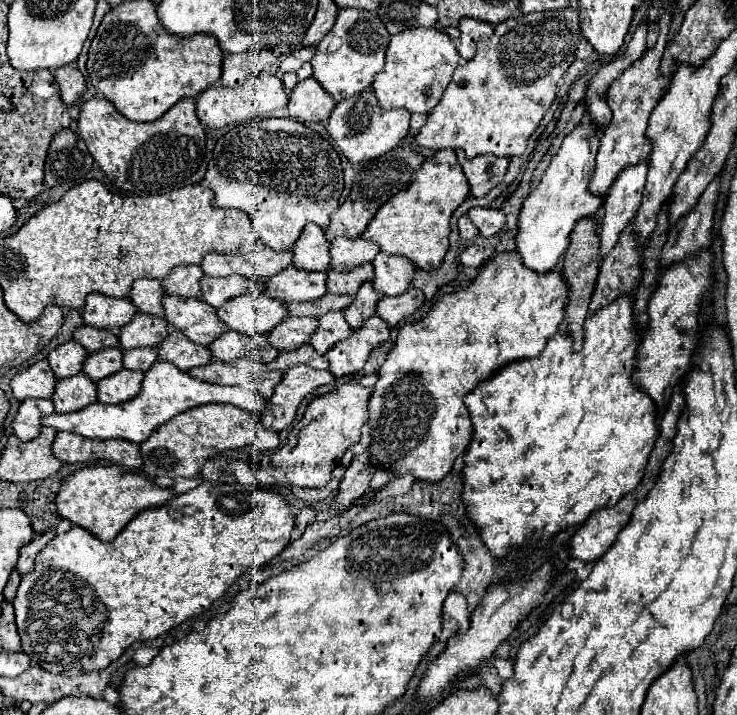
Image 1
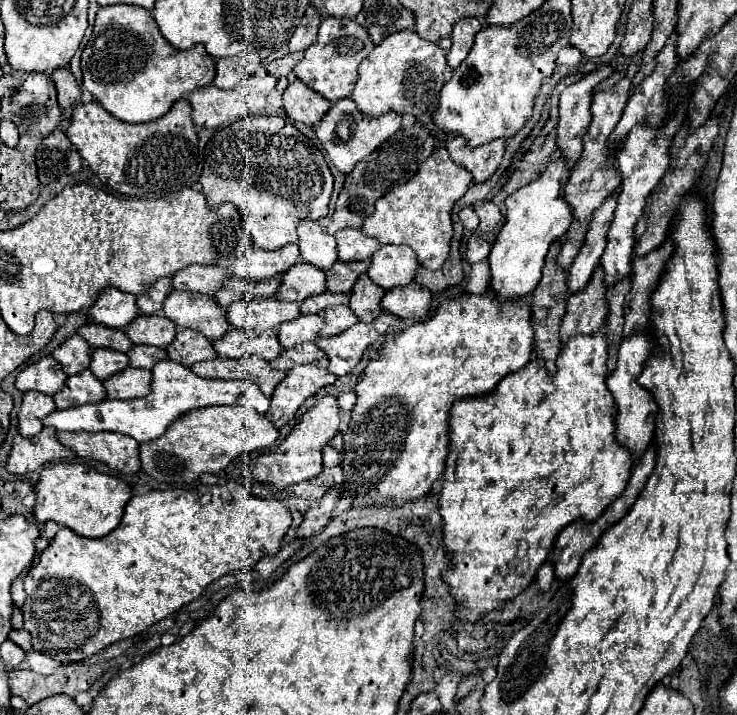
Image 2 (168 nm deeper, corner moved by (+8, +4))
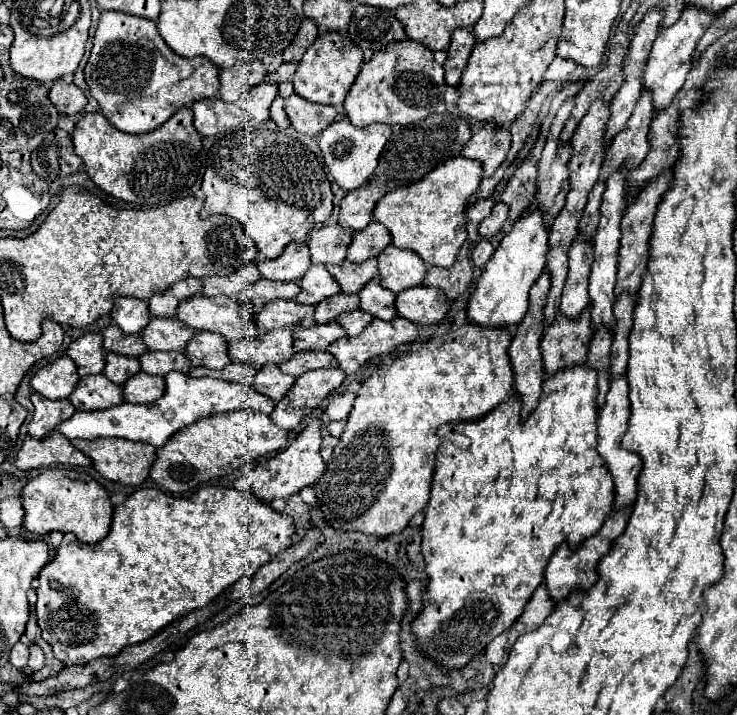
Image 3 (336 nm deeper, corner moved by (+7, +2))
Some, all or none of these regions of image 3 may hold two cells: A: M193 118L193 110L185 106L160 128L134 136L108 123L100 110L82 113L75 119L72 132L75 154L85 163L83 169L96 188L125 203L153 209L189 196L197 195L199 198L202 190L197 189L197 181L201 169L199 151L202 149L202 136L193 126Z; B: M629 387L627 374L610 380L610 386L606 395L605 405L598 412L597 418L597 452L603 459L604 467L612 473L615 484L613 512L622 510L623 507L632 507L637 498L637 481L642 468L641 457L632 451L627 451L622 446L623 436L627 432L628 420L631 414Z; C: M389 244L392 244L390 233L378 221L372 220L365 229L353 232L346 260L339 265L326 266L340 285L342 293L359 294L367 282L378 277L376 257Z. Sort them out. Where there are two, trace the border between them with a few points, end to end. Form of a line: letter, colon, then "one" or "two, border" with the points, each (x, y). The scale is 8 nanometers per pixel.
A: one
B: one
C: two, border (375, 258), (371, 257), (361, 262), (346, 260)

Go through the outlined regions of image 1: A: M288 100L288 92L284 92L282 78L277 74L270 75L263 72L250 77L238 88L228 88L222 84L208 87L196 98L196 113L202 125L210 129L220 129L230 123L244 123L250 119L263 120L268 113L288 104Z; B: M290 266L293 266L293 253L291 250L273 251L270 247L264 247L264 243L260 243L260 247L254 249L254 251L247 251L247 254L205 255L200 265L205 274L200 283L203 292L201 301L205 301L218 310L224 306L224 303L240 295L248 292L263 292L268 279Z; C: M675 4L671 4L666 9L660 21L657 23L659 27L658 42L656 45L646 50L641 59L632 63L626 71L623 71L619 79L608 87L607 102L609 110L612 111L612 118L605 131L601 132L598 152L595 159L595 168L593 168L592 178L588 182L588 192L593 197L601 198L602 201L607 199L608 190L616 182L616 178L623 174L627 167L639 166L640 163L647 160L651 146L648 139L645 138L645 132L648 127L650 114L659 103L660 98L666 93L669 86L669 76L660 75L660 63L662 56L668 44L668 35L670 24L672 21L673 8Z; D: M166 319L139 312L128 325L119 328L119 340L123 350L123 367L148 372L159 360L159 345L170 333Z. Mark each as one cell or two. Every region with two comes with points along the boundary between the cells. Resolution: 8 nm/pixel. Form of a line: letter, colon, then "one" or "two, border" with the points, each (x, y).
A: one
B: two, border (205, 276), (226, 277), (229, 274), (235, 273), (252, 279), (266, 280)
C: one
D: two, border (157, 348), (154, 345), (130, 348), (123, 351)

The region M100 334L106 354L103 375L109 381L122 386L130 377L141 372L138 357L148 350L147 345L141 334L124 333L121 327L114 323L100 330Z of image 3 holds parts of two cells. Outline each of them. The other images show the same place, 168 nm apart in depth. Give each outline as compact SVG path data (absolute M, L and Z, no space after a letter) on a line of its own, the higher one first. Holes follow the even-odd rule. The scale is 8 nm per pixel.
M109 324L106 328L100 330L100 334L105 354L119 354L138 358L148 350L141 334L129 335L129 333L124 333L117 324Z
M106 354L105 367L103 375L109 381L122 386L130 377L141 372L139 358L131 356L122 356L119 354Z

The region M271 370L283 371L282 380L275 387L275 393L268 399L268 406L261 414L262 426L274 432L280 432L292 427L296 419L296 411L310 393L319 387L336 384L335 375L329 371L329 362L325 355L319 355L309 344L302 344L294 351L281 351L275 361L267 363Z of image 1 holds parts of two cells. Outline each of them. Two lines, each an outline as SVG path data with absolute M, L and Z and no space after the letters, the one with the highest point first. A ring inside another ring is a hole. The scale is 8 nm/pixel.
M302 344L294 351L281 351L275 361L267 363L271 370L287 371L293 366L310 366L319 370L329 370L328 359L325 355L319 355L309 344Z
M303 365L289 367L283 372L275 393L268 399L267 409L261 414L262 426L274 432L292 427L302 401L319 387L336 383L335 375L329 370Z

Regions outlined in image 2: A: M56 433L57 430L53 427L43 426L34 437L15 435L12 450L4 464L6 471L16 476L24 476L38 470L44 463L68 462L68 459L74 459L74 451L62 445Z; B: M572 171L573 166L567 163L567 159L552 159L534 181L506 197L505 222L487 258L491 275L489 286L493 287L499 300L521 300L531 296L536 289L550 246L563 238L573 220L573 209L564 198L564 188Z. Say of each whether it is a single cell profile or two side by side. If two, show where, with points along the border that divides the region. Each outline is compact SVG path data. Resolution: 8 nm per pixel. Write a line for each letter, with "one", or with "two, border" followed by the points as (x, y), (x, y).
A: one
B: one

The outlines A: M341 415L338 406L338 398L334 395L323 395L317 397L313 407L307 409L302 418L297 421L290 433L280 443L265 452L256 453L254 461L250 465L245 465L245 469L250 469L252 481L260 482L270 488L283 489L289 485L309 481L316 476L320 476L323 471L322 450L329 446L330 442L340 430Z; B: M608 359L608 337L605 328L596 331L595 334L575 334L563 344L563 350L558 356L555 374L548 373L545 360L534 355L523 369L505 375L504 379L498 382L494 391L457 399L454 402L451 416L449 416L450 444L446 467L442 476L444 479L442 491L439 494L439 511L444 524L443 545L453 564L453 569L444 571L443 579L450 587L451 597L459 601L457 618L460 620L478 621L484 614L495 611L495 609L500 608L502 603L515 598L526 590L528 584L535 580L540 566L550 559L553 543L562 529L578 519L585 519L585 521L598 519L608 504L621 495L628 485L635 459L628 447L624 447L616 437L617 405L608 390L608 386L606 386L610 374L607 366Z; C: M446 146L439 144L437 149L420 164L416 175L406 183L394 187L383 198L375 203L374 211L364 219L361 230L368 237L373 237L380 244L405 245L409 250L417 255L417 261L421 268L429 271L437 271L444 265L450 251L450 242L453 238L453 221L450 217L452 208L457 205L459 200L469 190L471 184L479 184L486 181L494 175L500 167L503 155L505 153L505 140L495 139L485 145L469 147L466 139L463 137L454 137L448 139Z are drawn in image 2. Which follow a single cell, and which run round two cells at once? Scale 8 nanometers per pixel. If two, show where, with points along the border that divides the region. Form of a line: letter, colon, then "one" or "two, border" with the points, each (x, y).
A: one
B: one
C: two, border (445, 147), (448, 156), (471, 174), (473, 183)

